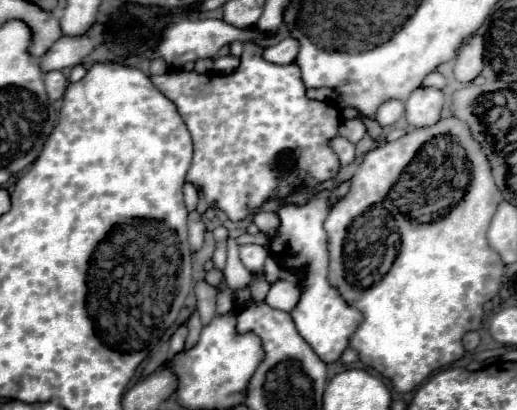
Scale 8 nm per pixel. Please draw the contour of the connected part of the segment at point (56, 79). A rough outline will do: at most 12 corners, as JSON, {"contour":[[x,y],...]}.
{"contour":[[59,70],[45,74],[45,88],[51,100],[59,100],[67,78]]}

